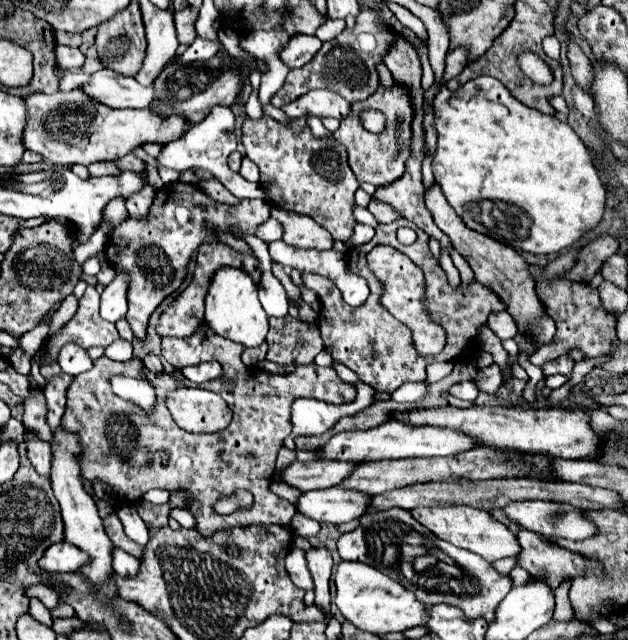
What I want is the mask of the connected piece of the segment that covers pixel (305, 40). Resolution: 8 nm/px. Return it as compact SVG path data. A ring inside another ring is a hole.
M294 35L288 45L282 49L280 57L282 61L294 69L294 67L302 67L304 63L308 63L312 59L312 55L320 49L322 41L314 35Z

